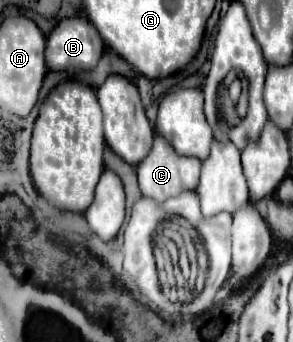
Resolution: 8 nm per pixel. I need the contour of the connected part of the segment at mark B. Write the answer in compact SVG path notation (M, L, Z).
M82 16L64 18L46 41L48 70L92 70L104 52L104 42L96 28Z

